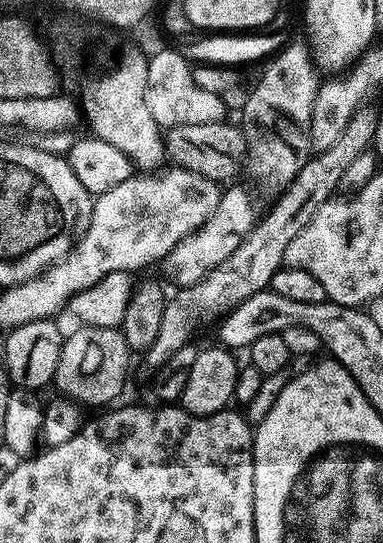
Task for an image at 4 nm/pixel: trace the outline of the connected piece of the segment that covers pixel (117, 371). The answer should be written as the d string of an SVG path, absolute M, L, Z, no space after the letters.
M79 326L76 329L72 336L68 335L64 339L61 358L55 371L54 387L59 387L64 397L74 398L84 405L110 405L115 402L110 400L117 399L127 384L127 367L133 359L131 347L127 345L127 339L118 327Z

